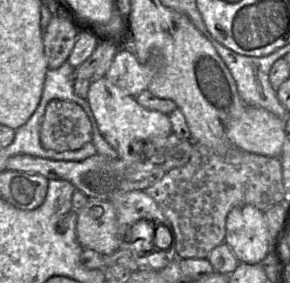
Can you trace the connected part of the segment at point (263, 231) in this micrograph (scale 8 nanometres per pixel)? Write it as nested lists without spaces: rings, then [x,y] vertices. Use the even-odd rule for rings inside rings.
[[[253,205],[234,207],[226,218],[224,242],[240,263],[260,263],[269,254],[270,244],[264,212]]]

